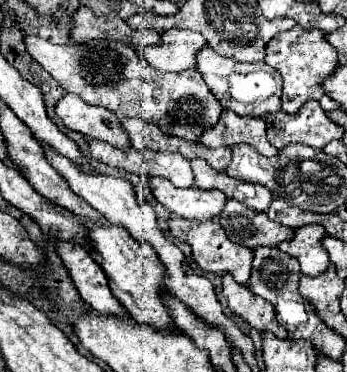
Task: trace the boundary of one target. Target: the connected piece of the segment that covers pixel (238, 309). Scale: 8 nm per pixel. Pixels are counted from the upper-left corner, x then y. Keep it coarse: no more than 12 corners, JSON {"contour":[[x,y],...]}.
{"contour":[[223,275],[229,311],[253,329],[289,337],[273,305]]}

